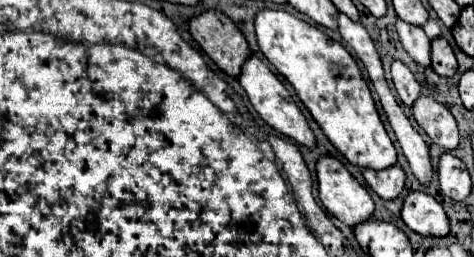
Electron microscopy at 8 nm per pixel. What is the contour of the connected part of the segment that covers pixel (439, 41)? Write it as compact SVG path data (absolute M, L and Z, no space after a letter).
M435 38L431 42L431 68L439 76L453 76L457 70L457 60L455 54L445 38Z

